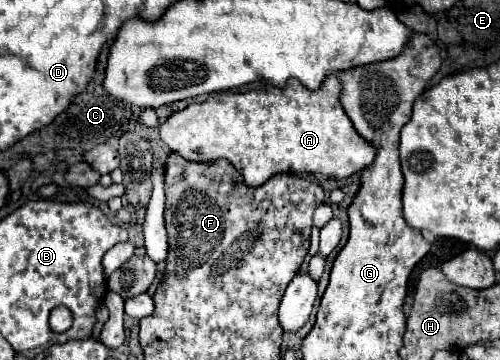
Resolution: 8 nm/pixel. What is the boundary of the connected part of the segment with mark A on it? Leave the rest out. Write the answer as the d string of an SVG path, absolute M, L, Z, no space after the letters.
M329 74L323 80L319 90L307 90L299 80L289 80L285 88L265 86L259 90L251 90L245 94L239 92L217 92L211 94L205 102L189 104L185 110L169 116L161 126L161 140L185 160L191 162L213 162L219 158L229 160L245 178L247 186L261 186L271 174L279 172L309 172L323 174L333 180L343 180L365 166L369 166L375 158L375 148L359 138L351 120L339 104L339 78Z

